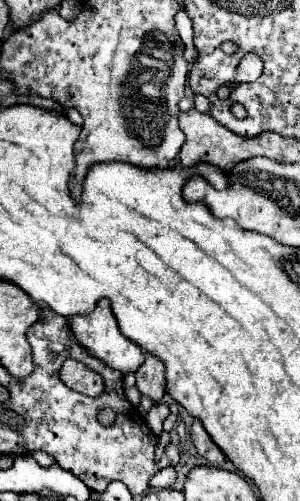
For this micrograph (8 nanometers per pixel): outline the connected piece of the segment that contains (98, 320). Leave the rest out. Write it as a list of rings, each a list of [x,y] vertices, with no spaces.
[[[101,298],[101,300],[97,302],[97,306],[95,306],[93,312],[73,316],[73,318],[69,320],[69,326],[71,326],[73,334],[75,334],[75,338],[79,340],[79,344],[85,346],[91,356],[103,360],[107,366],[111,366],[111,368],[115,368],[115,370],[119,370],[119,372],[123,372],[123,374],[135,372],[135,370],[143,364],[143,360],[145,360],[145,358],[143,358],[143,348],[141,348],[139,344],[135,346],[131,340],[127,340],[127,336],[121,334],[119,324],[117,324],[117,320],[115,320],[115,314],[113,314],[113,310],[111,310],[109,300],[103,300],[103,298]]]

